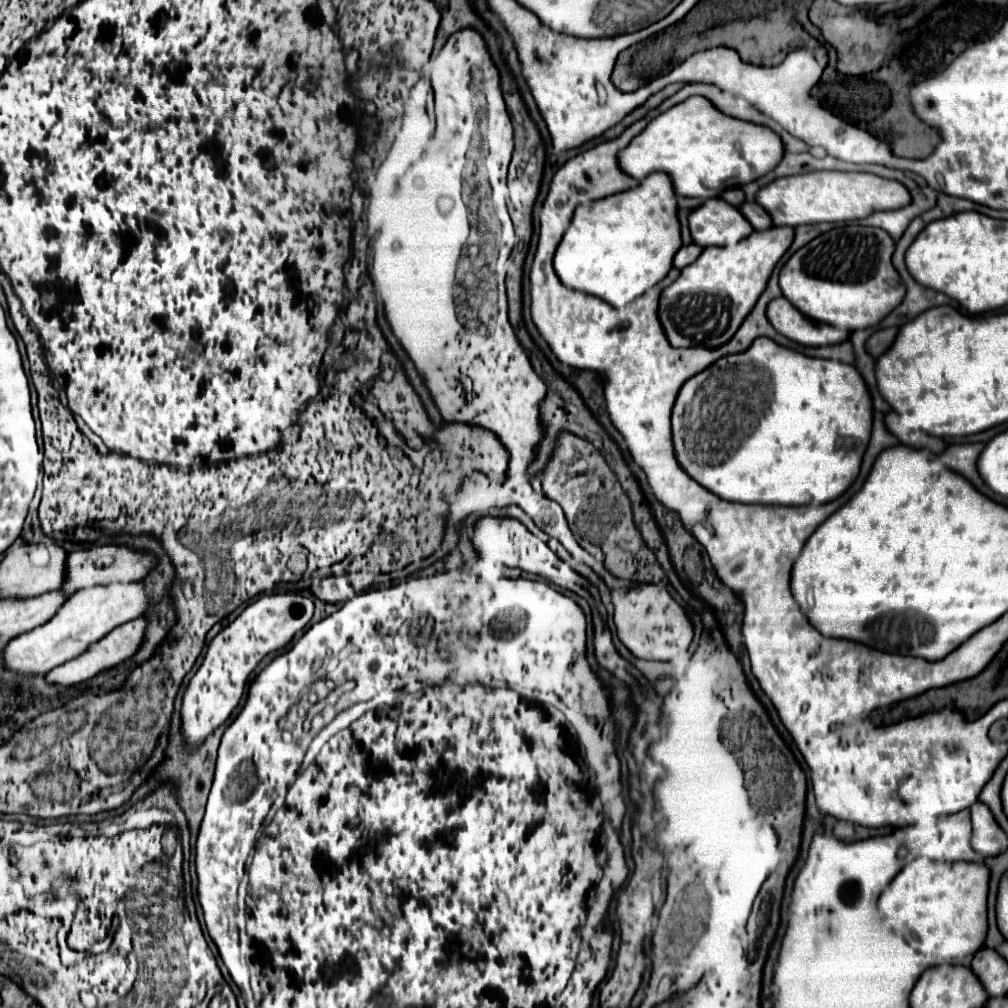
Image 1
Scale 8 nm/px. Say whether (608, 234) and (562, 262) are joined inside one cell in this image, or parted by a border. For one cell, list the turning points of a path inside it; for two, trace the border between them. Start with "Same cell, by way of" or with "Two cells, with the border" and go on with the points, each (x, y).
Same cell, by way of (585, 257)

